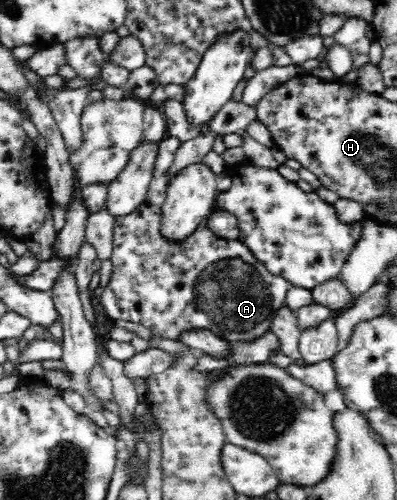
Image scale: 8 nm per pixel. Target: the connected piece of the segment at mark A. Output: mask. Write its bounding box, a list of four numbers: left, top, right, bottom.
[97,134,292,344]

